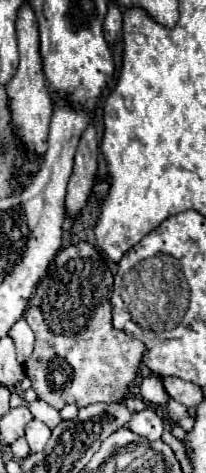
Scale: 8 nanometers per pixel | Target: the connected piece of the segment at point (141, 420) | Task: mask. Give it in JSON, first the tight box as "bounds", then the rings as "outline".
{"bounds":[129,409,163,441],"outline":[[[145,409],[141,413],[135,413],[133,419],[129,421],[129,429],[149,441],[159,439],[163,435],[163,417],[155,409]]]}

